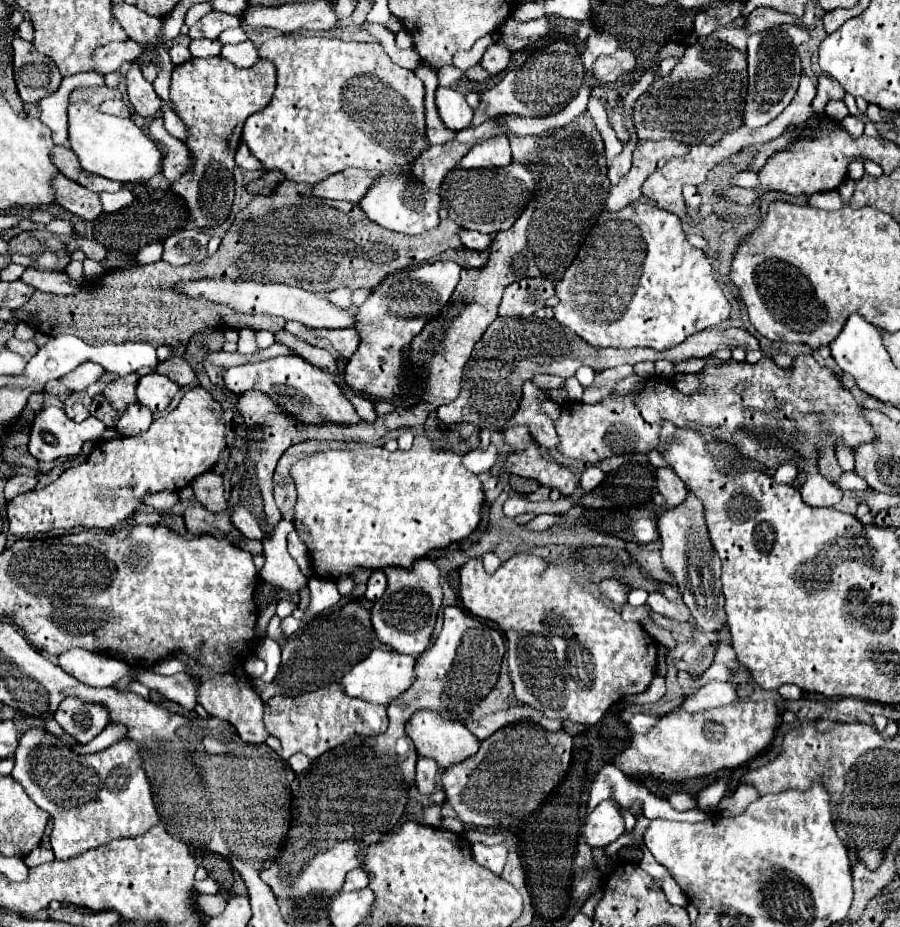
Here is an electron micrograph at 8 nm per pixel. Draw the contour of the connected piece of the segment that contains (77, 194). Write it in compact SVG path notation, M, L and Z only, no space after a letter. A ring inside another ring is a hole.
M56 174L50 182L54 190L54 200L70 210L72 214L84 218L84 220L94 220L102 212L102 202L96 192L90 192L88 188L74 184L70 178L64 174Z

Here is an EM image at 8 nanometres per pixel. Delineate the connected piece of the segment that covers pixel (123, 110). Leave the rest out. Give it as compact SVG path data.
M106 100L100 105L100 110L108 114L120 116L123 118L130 118L131 113L126 105L120 100Z

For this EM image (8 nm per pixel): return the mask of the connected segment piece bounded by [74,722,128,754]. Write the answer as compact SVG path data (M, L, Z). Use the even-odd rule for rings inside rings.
M108 724L102 734L98 734L94 740L90 740L88 744L76 744L74 750L80 752L80 754L86 754L86 752L98 752L98 750L104 750L106 746L112 746L116 740L122 740L128 736L128 728L124 724Z

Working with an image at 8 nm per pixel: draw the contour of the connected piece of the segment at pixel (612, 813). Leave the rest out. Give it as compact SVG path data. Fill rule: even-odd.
M614 800L600 802L594 808L594 812L588 816L586 826L584 826L584 838L586 838L588 846L592 846L592 848L596 848L596 846L604 848L624 832L626 832L624 818Z

